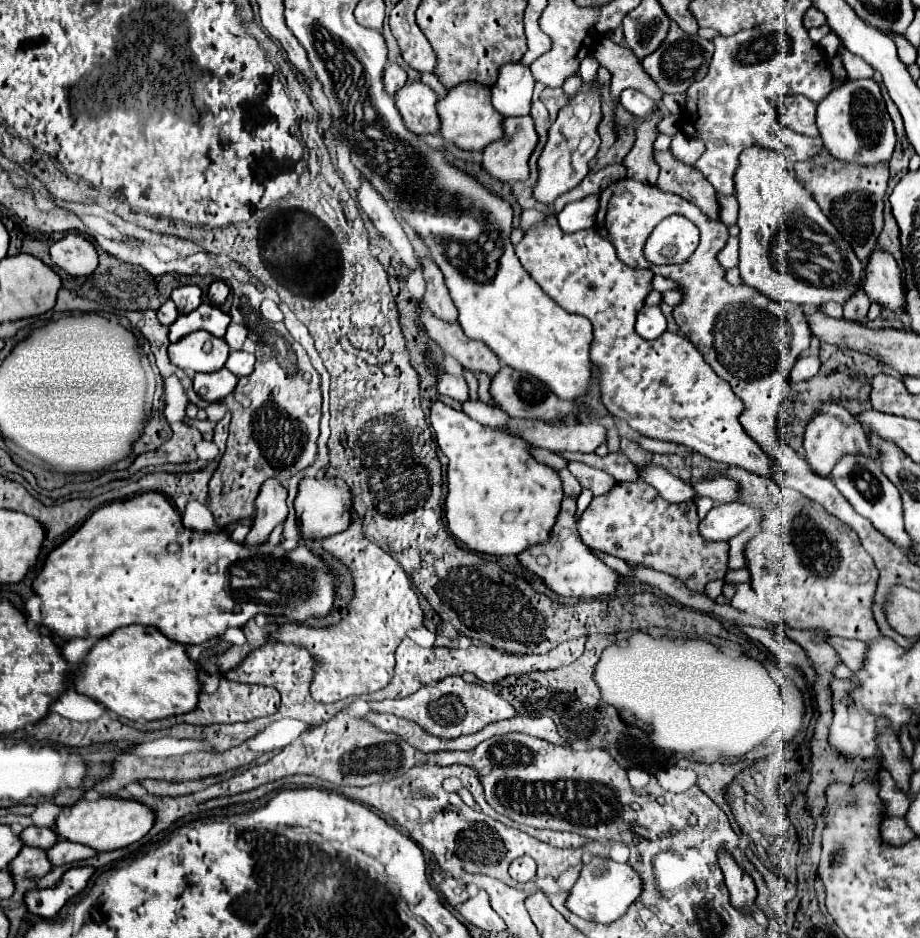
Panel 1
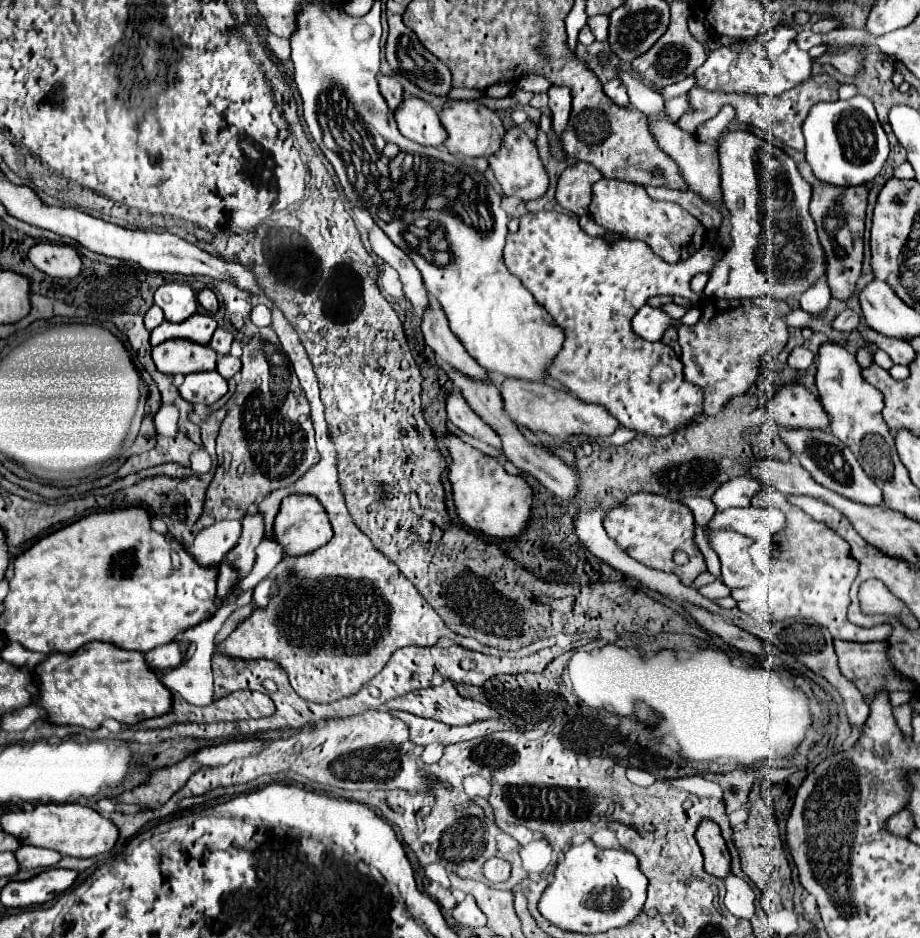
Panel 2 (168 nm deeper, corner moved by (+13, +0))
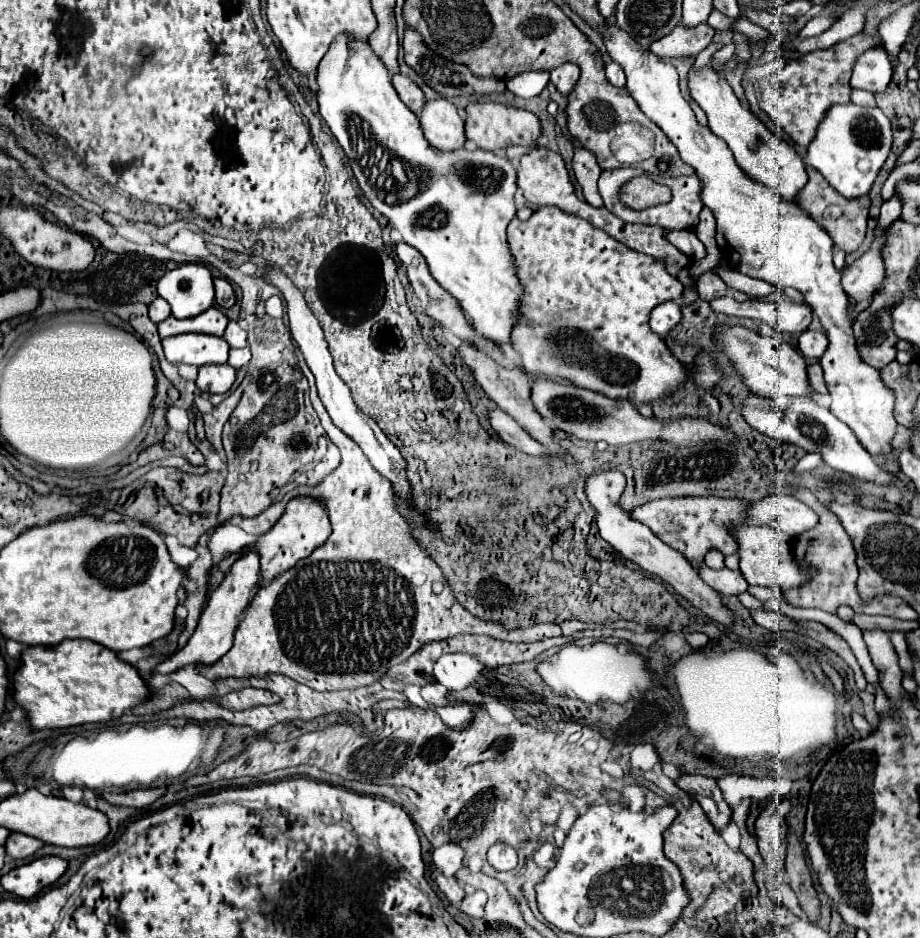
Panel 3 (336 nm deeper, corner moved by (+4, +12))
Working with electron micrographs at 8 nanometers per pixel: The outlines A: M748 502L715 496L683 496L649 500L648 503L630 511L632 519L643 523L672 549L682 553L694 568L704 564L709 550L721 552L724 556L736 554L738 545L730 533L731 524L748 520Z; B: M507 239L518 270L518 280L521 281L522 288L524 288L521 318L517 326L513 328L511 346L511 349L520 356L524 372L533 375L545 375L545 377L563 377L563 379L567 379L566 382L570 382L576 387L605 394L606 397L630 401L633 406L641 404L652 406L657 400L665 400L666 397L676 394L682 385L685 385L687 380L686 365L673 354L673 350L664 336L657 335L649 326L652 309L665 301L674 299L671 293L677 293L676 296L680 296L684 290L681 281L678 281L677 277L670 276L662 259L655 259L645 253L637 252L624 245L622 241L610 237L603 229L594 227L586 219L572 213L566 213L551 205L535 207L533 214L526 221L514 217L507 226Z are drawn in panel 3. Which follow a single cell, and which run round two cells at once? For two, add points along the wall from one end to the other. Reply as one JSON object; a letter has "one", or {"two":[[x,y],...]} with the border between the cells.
{"A":"one","B":"one"}

